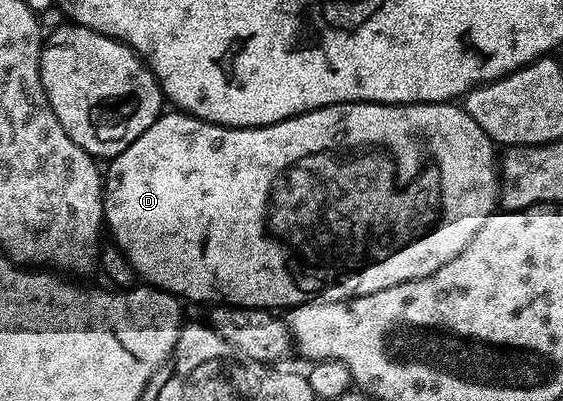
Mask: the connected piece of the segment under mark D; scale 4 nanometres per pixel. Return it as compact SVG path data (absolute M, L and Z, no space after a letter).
M346 102L345 104L333 104L325 108L310 110L304 114L293 116L289 120L281 120L277 124L268 126L258 126L257 128L233 128L232 126L222 126L206 122L200 118L195 118L192 114L182 112L164 112L160 114L152 126L145 128L125 152L121 152L116 158L110 159L108 168L105 170L105 189L103 192L103 212L105 215L105 226L113 237L114 245L118 246L124 256L128 259L132 269L140 279L146 280L150 285L158 286L160 290L168 290L169 293L178 296L180 299L192 298L195 302L211 302L218 300L220 303L229 306L245 306L257 310L274 311L274 306L283 306L290 308L299 306L302 302L309 302L320 297L322 290L327 290L331 286L330 297L335 300L346 300L365 296L369 292L377 292L385 288L393 288L393 284L405 284L409 280L417 280L437 272L441 264L449 264L453 256L457 256L473 240L477 228L485 224L487 217L496 209L497 206L497 154L495 158L496 147L491 141L491 137L480 128L477 120L473 116L466 114L462 105L455 102L418 102L417 104L377 104L376 102Z

